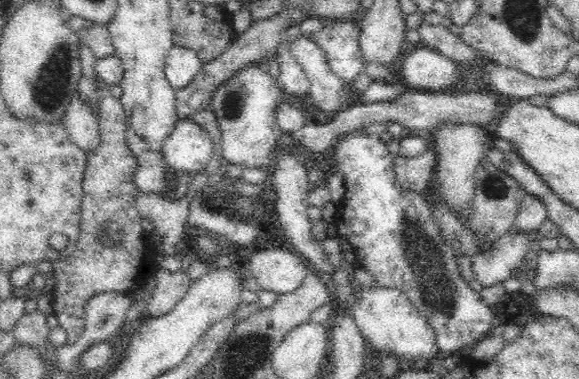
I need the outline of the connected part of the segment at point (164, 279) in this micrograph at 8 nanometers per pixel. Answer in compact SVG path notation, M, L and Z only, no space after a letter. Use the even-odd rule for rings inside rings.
M157 268L154 276L157 286L148 302L146 313L161 317L170 313L182 301L192 280L182 270L172 272Z

